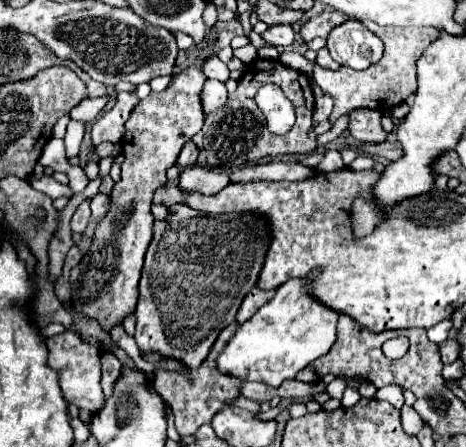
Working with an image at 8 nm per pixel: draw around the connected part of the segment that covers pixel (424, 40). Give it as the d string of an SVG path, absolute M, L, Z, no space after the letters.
M362 21L374 35L378 35L384 43L384 55L382 61L370 65L364 71L354 71L350 67L340 67L336 71L324 69L320 65L314 65L312 77L314 83L334 99L334 111L330 115L330 123L334 123L340 115L348 115L358 107L370 107L370 109L392 109L400 103L404 103L416 89L416 61L420 59L422 51L438 39L438 31L430 27L380 27L374 25L374 21Z

